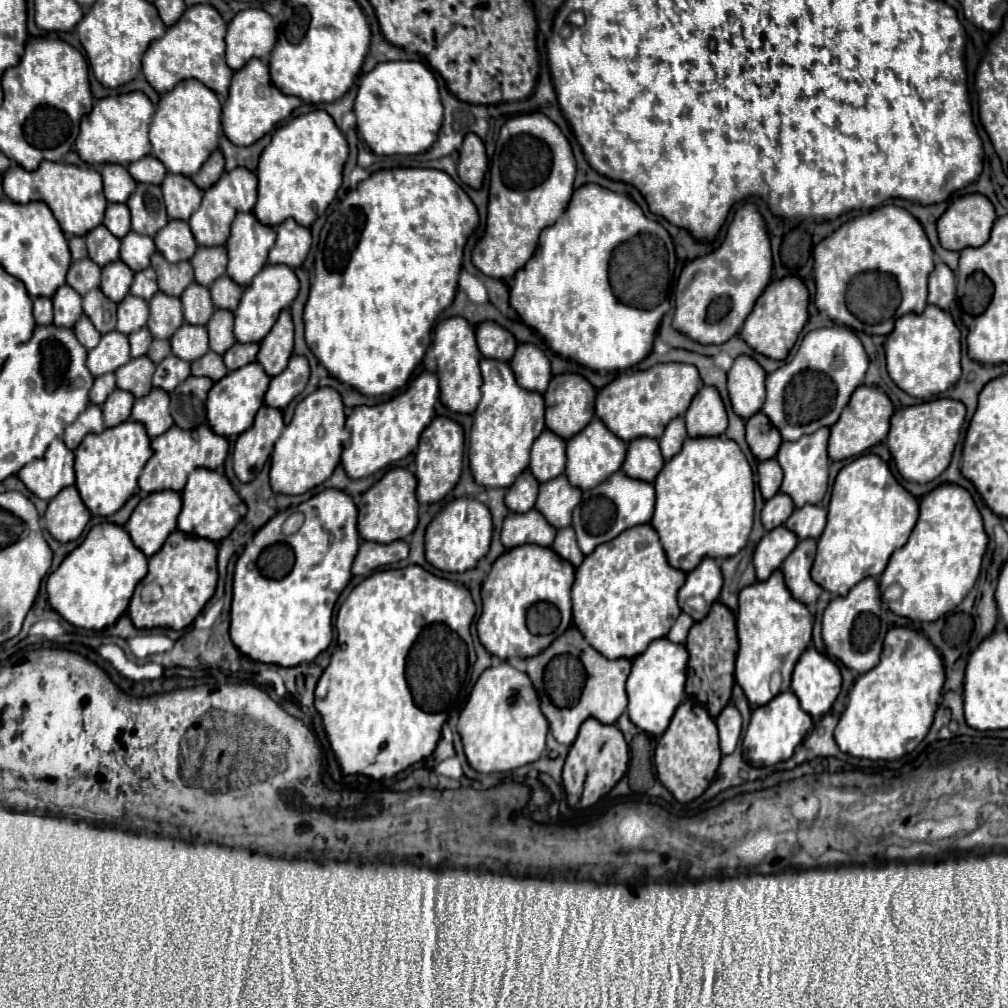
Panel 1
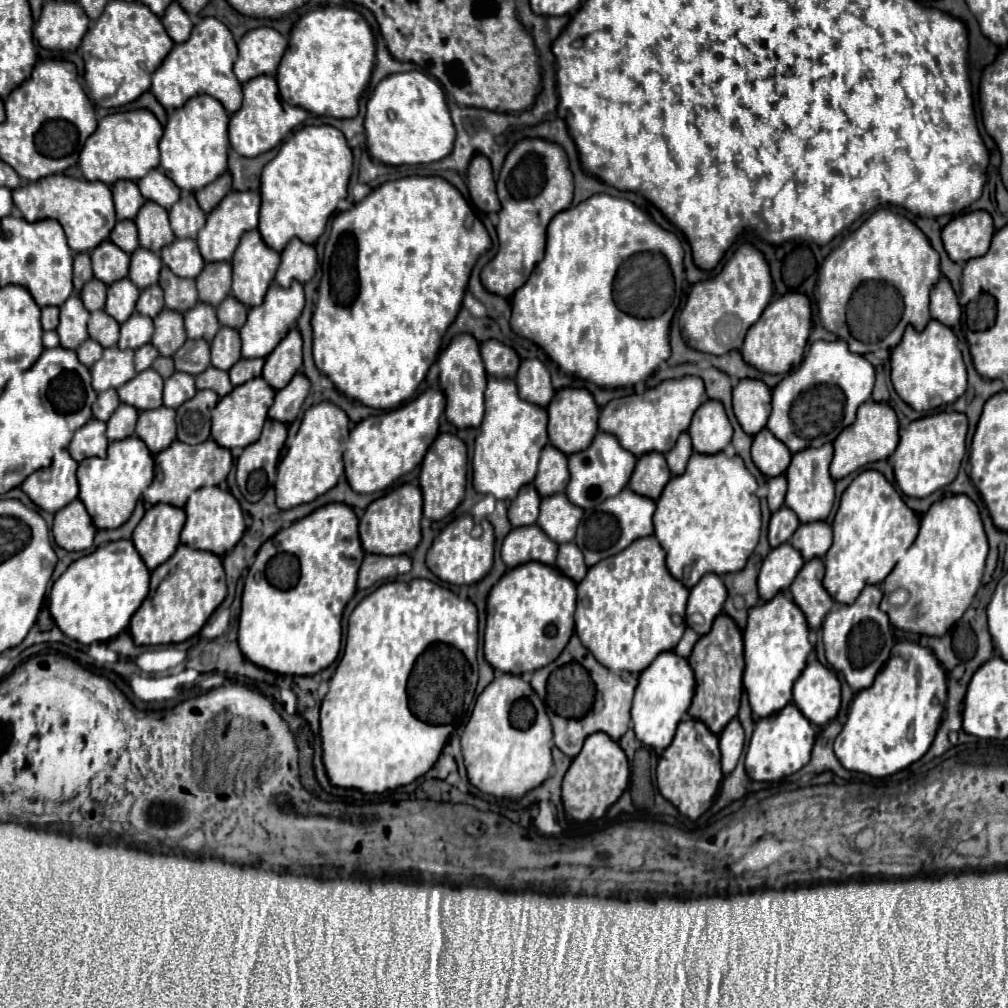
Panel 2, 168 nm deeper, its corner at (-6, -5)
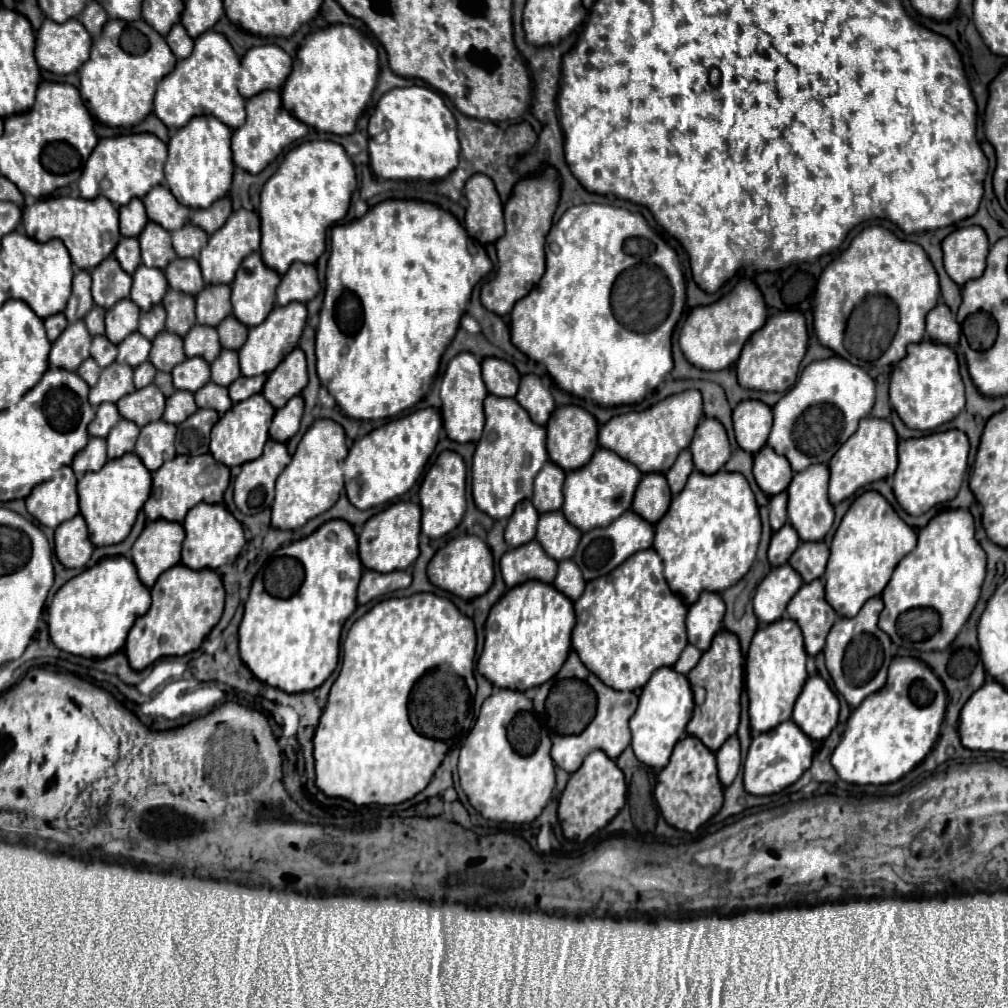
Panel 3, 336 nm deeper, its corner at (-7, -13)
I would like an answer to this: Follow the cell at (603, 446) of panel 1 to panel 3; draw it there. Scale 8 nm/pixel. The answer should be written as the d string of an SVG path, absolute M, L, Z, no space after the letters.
M597 448L593 458L583 468L567 472L565 486L563 486L565 502L561 512L581 532L593 530L593 526L605 526L613 522L613 518L619 518L627 508L631 508L633 492L639 480L641 480L641 472L637 466L625 462L623 458L619 458L607 448Z

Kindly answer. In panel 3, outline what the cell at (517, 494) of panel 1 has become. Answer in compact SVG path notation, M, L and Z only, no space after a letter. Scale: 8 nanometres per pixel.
M531 500L519 502L505 528L507 544L513 548L521 546L521 542L531 542L535 538L537 522L539 522L539 512L535 510L533 502Z

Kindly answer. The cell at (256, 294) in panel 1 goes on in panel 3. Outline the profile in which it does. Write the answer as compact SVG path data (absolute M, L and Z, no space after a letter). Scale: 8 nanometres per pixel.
M291 302L287 306L275 306L269 316L259 324L249 328L249 336L245 344L239 350L239 364L241 364L241 374L243 376L253 376L253 374L269 374L277 368L281 358L289 354L299 342L299 336L303 332L307 320L307 308L303 302Z

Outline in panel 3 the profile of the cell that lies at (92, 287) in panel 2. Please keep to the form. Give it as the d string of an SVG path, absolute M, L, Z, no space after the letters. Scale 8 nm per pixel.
M93 306L91 312L85 316L85 324L87 324L87 330L91 336L97 336L97 334L103 334L105 332L105 308L101 306Z

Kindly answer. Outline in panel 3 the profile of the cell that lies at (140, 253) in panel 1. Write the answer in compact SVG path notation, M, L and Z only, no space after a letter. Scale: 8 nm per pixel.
M139 264L133 272L133 288L131 288L131 300L141 308L149 310L149 306L155 306L163 300L167 290L167 278L159 268L149 268L145 264Z

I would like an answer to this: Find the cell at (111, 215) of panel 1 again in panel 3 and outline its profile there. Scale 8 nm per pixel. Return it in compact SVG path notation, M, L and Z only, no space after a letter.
M121 238L113 254L127 274L133 274L133 270L141 264L141 250L137 238Z

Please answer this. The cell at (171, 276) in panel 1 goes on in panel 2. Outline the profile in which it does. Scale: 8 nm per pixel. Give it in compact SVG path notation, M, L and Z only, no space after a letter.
M166 266L160 272L160 288L164 290L168 310L184 314L198 302L196 282L192 278L180 278L172 274L172 270L168 270Z

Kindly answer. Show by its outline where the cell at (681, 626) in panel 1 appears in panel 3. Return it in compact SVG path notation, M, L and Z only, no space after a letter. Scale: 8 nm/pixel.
M687 644L685 650L681 652L677 664L675 664L673 668L675 668L677 672L681 672L681 674L687 674L687 672L699 662L699 658L701 658L701 650L699 650L697 646L693 646L693 644Z

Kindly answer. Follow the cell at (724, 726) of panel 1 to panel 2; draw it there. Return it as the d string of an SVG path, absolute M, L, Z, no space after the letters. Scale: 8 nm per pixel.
M734 718L724 732L720 734L720 754L722 754L722 772L730 774L736 768L736 762L744 750L744 730L738 718Z

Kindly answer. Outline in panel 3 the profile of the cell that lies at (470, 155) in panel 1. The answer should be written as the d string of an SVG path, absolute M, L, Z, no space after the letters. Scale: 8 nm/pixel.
M473 174L465 184L465 198L465 228L469 236L481 244L501 238L501 234L505 234L503 204L493 180L485 174Z

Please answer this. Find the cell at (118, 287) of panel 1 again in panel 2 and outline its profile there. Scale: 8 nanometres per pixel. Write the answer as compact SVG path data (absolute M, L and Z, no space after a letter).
M122 278L108 286L108 302L106 302L106 314L116 318L116 322L126 322L136 306L136 298L140 296L140 290L128 280Z

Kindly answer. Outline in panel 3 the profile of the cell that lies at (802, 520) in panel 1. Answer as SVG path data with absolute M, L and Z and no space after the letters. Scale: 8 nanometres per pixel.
M801 542L799 548L789 558L789 564L801 574L803 582L821 578L829 558L829 548L825 542Z

